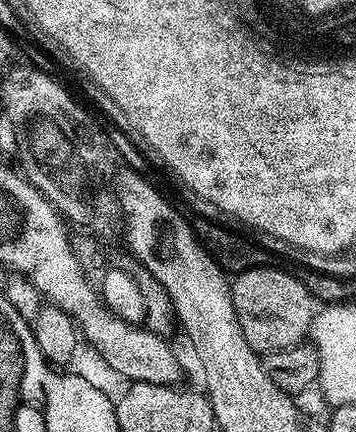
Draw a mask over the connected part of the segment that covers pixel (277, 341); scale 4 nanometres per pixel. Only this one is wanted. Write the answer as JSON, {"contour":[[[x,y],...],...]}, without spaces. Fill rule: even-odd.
{"contour":[[[264,267],[261,269],[246,269],[238,274],[231,281],[231,298],[233,307],[237,311],[237,319],[241,323],[241,331],[255,352],[260,355],[270,355],[277,351],[291,349],[294,345],[302,345],[308,340],[310,323],[312,322],[312,302],[311,296],[302,280],[298,276],[294,277],[291,273],[286,273],[283,269],[276,267]]]}

